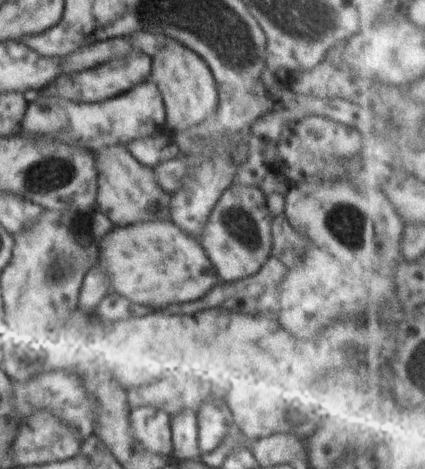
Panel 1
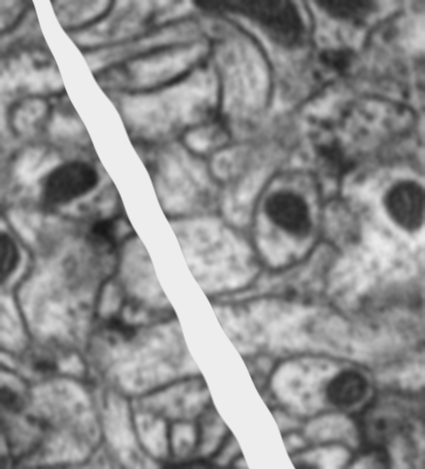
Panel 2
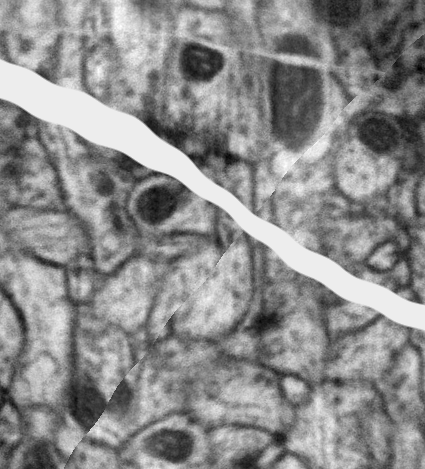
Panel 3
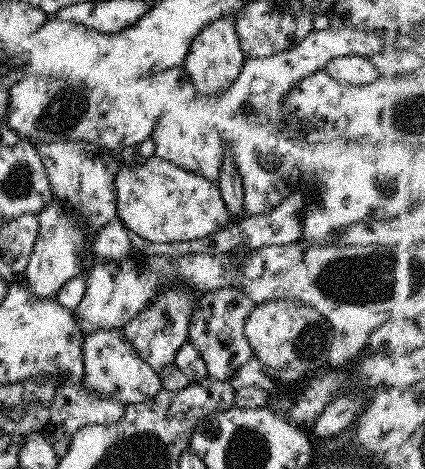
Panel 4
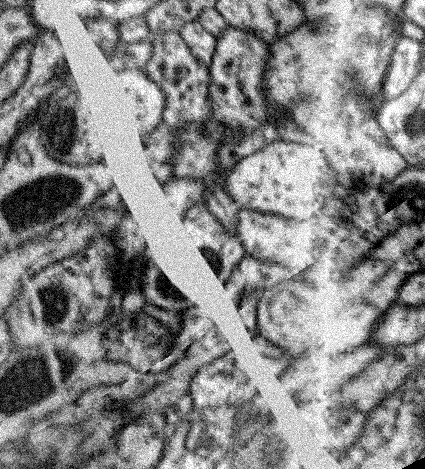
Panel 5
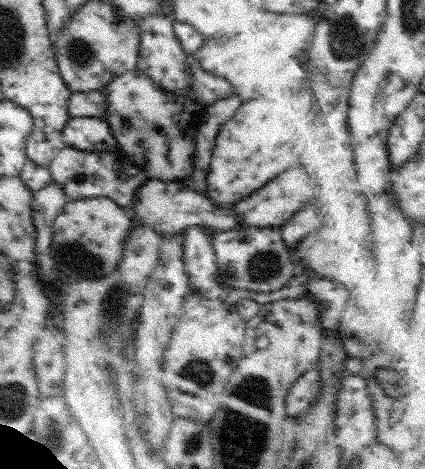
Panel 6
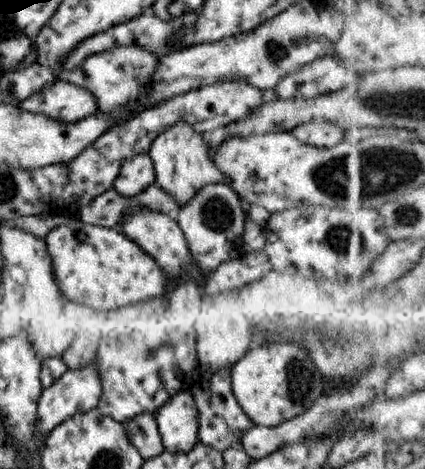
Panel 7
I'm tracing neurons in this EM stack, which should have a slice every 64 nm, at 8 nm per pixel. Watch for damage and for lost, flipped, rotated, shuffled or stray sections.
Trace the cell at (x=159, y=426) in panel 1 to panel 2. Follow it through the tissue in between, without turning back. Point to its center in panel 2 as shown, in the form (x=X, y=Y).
(x=153, y=432)

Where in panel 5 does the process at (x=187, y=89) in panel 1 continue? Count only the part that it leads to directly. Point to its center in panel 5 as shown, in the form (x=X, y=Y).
(x=289, y=316)

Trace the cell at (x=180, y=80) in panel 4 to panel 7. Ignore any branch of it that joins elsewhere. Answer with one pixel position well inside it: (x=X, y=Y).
(x=138, y=173)

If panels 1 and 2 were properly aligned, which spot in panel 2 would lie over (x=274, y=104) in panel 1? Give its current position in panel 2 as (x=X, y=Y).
(x=324, y=87)

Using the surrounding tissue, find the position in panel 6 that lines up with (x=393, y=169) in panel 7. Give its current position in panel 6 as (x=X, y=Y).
(x=240, y=449)

